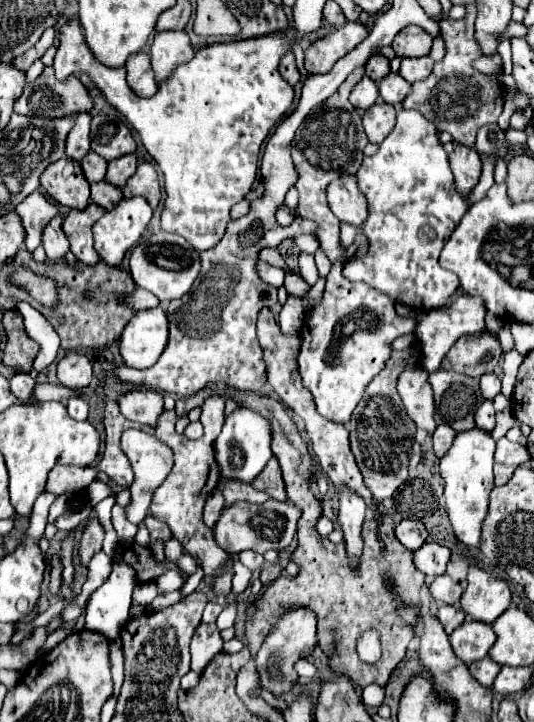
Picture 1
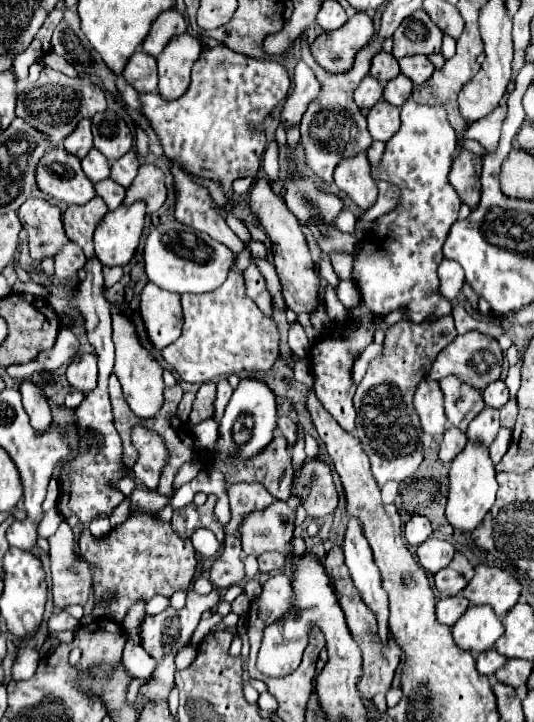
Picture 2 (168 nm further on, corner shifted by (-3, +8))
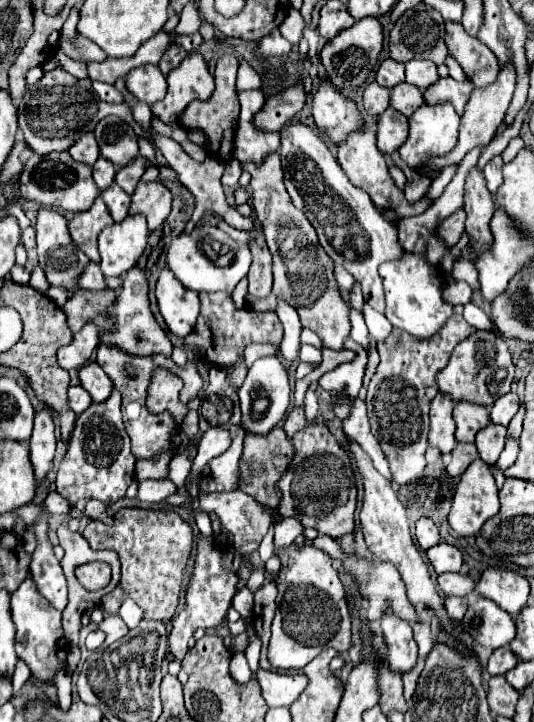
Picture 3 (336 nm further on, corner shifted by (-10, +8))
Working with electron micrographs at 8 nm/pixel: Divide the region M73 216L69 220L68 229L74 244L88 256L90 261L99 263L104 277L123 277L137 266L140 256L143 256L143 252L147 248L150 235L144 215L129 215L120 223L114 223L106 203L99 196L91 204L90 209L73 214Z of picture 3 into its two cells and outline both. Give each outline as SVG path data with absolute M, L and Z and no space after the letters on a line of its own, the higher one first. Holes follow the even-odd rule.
M102 197L96 198L96 201L91 204L90 209L85 210L85 212L80 212L79 214L73 214L73 218L69 220L68 229L74 244L77 248L80 248L81 252L84 252L88 259L94 263L99 263L100 256L97 248L97 239L102 232L103 228L114 223L106 203L102 200Z
M141 214L129 215L120 223L113 223L103 228L97 239L97 248L100 256L99 265L104 277L123 277L132 268L135 268L140 256L143 256L143 252L147 248L149 235L147 221L145 216Z

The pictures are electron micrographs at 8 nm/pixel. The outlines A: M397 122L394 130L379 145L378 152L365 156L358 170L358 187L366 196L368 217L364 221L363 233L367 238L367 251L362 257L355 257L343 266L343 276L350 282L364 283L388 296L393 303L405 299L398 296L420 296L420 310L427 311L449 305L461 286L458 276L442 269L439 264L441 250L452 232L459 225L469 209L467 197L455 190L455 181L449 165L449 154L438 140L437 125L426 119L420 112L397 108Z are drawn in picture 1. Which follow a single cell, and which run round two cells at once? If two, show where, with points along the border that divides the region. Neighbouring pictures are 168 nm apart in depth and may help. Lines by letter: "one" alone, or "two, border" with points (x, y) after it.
A: one

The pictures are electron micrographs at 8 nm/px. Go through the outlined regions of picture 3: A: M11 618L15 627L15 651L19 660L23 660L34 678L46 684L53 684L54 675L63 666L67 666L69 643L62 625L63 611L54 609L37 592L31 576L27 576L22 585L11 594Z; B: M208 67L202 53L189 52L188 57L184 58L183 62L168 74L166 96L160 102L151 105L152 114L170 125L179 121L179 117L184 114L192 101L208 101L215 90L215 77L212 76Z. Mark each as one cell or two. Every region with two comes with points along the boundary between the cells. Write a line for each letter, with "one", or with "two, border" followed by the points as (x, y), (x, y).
A: one
B: one

